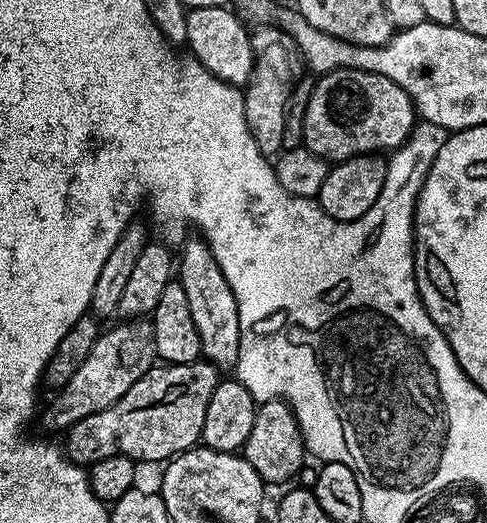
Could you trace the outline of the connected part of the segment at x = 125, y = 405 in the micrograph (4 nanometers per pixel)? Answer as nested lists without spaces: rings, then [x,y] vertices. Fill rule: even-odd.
[[[204,359],[182,365],[154,364],[131,386],[127,395],[103,411],[79,419],[79,423],[68,429],[68,460],[82,467],[94,465],[99,459],[111,459],[111,455],[127,455],[138,463],[168,462],[201,441],[207,403],[215,395],[218,380],[218,369]]]

